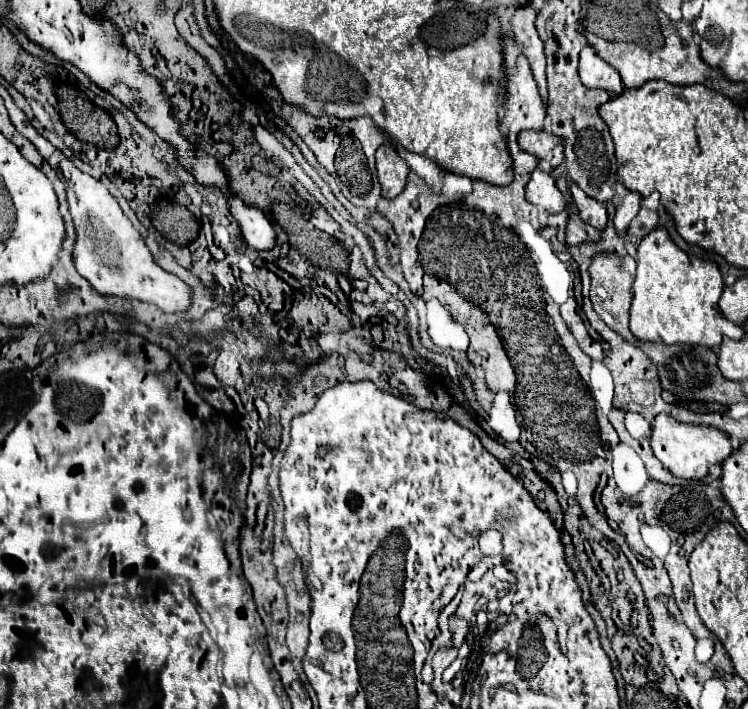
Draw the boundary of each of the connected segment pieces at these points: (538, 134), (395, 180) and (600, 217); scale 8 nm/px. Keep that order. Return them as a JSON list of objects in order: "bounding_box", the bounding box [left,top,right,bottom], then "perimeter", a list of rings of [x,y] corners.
[{"bounding_box":[518,129,564,167],"perimeter":[[[530,129],[522,131],[518,143],[524,151],[534,153],[540,161],[550,163],[550,167],[558,167],[564,161],[564,145],[560,137],[554,137],[546,129]]]},{"bounding_box":[376,145,408,199],"perimeter":[[[380,145],[376,151],[376,171],[382,183],[382,195],[392,199],[402,193],[408,179],[408,165],[392,145]]]},{"bounding_box":[570,183,608,229],"perimeter":[[[574,183],[570,185],[572,187],[572,199],[578,207],[578,213],[580,213],[580,219],[584,223],[590,223],[592,227],[596,229],[604,229],[606,223],[608,223],[608,211],[606,211],[606,205],[604,203],[598,203],[596,199],[590,199],[580,187],[574,187]]]}]

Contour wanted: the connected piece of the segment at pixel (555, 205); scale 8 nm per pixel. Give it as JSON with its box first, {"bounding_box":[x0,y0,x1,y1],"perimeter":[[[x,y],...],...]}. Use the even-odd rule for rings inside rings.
{"bounding_box":[526,167,566,213],"perimeter":[[[536,167],[528,185],[526,185],[526,197],[530,203],[538,205],[540,209],[548,213],[560,213],[566,209],[566,201],[562,193],[556,187],[556,181],[550,173],[546,173],[542,167]]]}

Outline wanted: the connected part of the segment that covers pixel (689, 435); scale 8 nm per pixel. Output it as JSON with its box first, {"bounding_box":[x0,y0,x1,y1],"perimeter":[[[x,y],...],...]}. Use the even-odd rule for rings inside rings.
{"bounding_box":[650,413,732,479],"perimeter":[[[660,413],[654,419],[650,443],[652,443],[654,455],[664,463],[664,467],[682,479],[702,479],[704,475],[708,475],[710,465],[722,463],[732,453],[730,437],[726,431],[712,425],[682,423],[666,413]]]}

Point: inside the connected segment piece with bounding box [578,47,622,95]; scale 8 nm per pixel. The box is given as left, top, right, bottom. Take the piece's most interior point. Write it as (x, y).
(594, 72)

